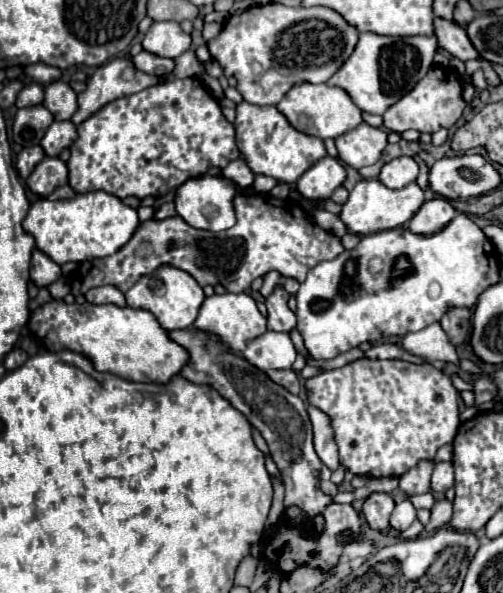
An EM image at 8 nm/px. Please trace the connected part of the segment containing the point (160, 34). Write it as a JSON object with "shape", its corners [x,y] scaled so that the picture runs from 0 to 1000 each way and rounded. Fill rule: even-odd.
{"shape":[[[306,37],[290,54],[282,78],[322,98],[354,98],[378,81],[378,61],[358,47],[354,37]]]}

